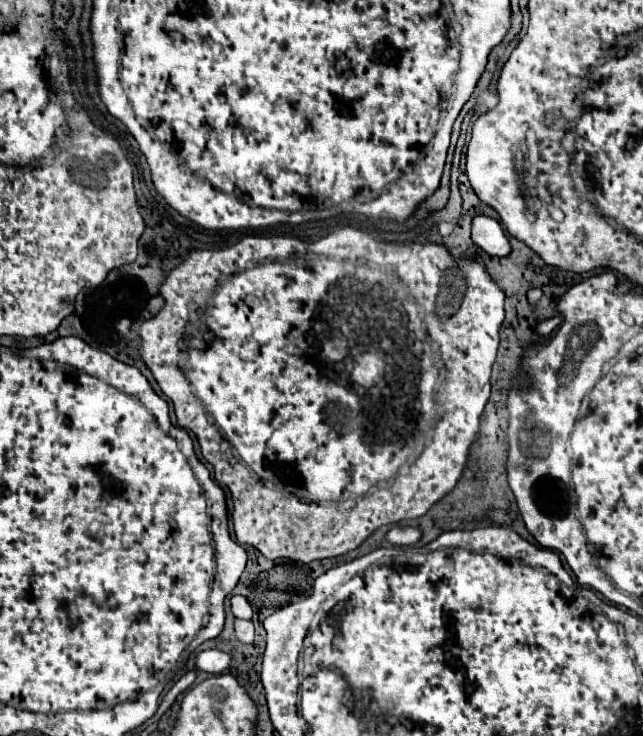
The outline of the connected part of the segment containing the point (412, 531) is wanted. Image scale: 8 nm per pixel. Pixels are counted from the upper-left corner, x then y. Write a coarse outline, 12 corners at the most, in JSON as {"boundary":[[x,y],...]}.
{"boundary":[[391,527],[385,535],[391,545],[413,545],[421,533],[415,527]]}

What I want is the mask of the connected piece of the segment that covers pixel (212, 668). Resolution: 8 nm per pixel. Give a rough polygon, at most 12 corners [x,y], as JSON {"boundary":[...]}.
{"boundary":[[219,649],[197,653],[199,671],[219,675],[229,669],[231,657]]}

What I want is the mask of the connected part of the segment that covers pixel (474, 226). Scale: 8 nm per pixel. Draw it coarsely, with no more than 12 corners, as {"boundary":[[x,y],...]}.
{"boundary":[[477,215],[471,239],[487,255],[507,257],[511,245],[501,223]]}

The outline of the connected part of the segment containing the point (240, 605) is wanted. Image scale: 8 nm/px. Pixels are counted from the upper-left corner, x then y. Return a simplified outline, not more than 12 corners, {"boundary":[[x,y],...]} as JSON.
{"boundary":[[243,595],[231,597],[231,611],[239,619],[251,619],[251,605]]}

